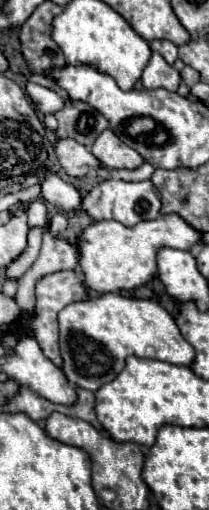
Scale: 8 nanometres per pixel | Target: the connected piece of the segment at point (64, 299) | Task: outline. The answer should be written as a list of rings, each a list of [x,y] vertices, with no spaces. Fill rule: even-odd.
[[[78,269],[76,271],[58,271],[52,275],[46,275],[36,283],[36,315],[30,319],[26,317],[26,319],[18,321],[20,329],[26,331],[28,335],[36,337],[44,355],[58,367],[62,365],[59,348],[58,311],[64,309],[66,305],[70,305],[72,301],[80,301],[84,297],[86,297],[84,277]]]

